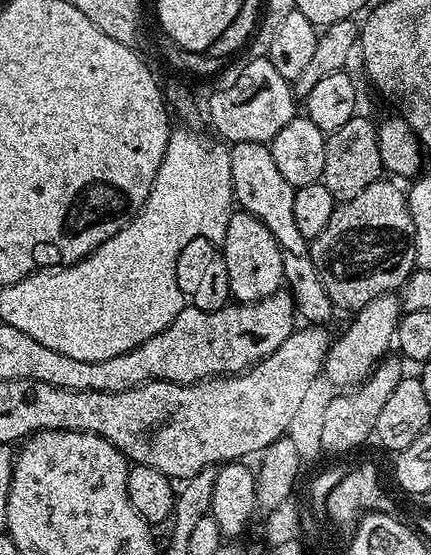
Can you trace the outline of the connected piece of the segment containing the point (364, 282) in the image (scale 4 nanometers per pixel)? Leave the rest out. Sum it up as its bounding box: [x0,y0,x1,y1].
[309,180,415,312]

